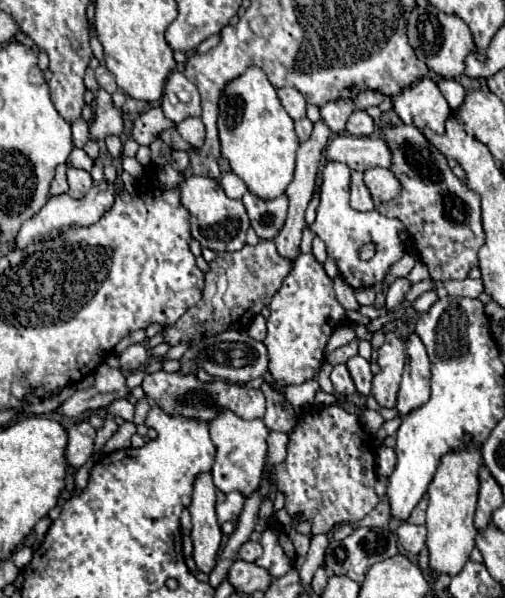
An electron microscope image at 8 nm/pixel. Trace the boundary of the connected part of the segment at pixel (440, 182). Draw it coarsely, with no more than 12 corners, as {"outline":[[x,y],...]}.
{"outline":[[412,125],[384,129],[404,221],[434,281],[484,245],[480,199]]}

